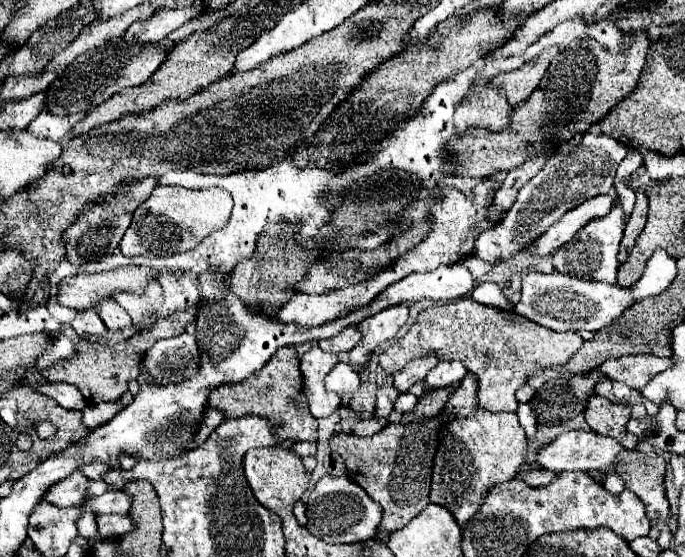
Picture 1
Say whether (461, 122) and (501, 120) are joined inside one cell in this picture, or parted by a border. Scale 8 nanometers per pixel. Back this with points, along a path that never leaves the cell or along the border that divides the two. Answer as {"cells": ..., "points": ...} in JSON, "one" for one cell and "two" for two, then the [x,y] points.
{"cells":"one","points":[[475,115]]}

